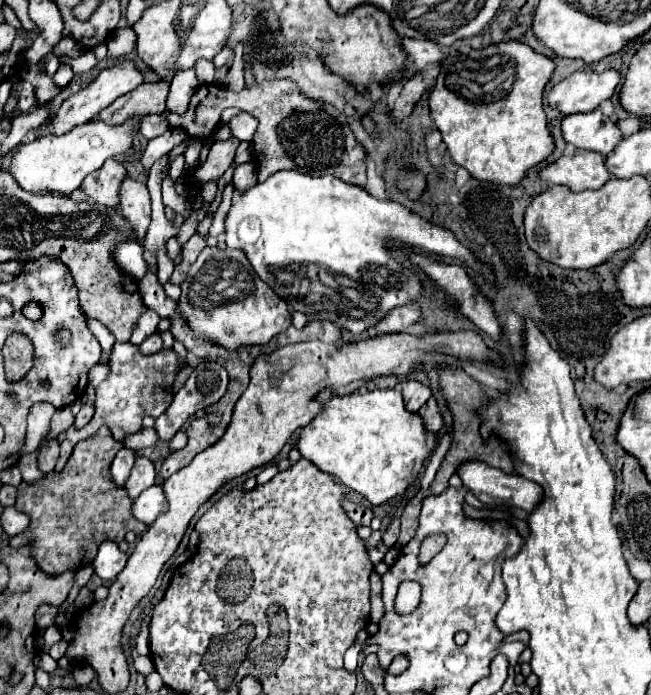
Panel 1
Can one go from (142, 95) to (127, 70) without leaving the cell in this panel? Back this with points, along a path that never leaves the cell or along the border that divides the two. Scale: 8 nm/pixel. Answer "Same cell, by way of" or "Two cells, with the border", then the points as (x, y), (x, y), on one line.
Two cells, with the border (96, 119), (117, 98), (124, 96), (127, 92), (132, 92), (137, 86), (144, 84)

